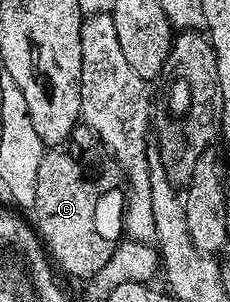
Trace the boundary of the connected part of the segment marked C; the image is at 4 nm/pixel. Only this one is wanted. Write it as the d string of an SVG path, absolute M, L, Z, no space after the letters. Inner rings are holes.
M78 124L68 142L60 148L46 149L39 164L39 180L35 180L31 222L48 257L71 277L91 279L107 260L111 260L118 239L105 234L101 227L101 217L105 214L101 201L120 186L122 189L121 169L89 126Z

